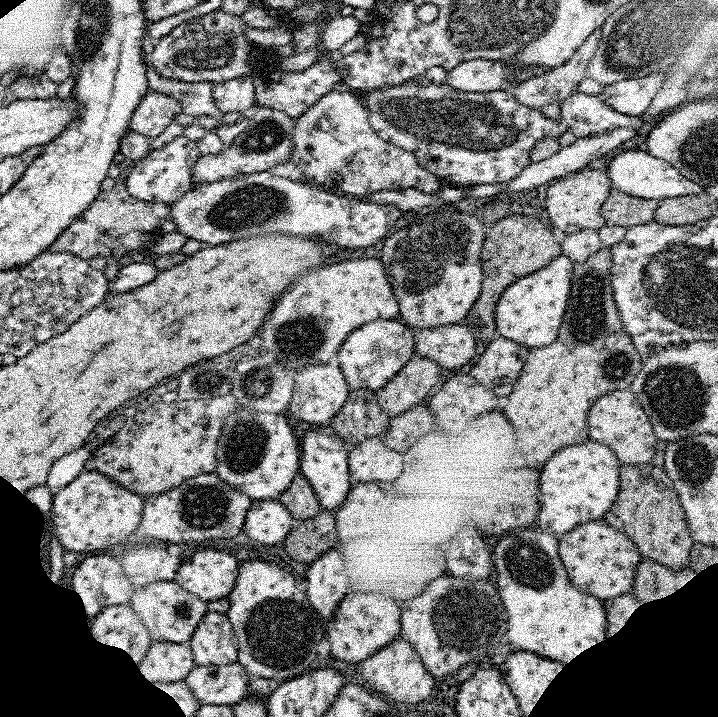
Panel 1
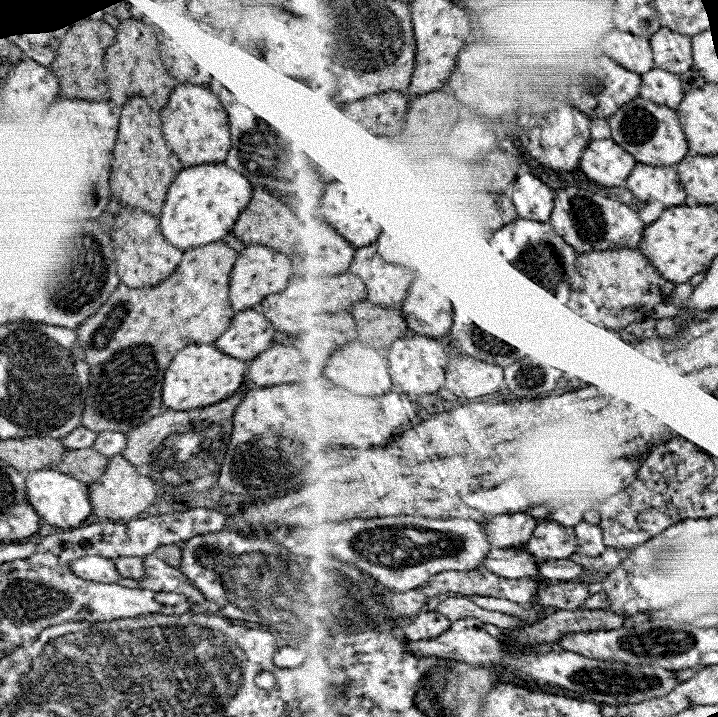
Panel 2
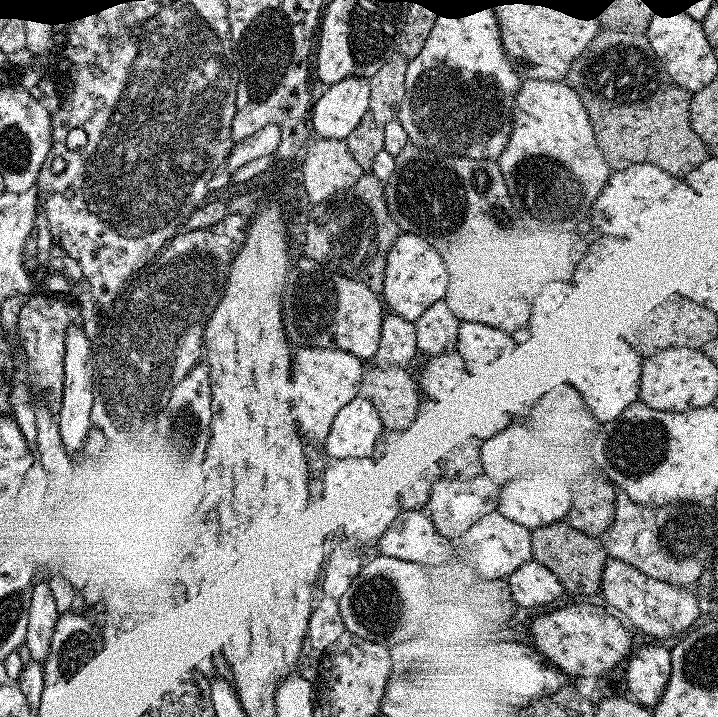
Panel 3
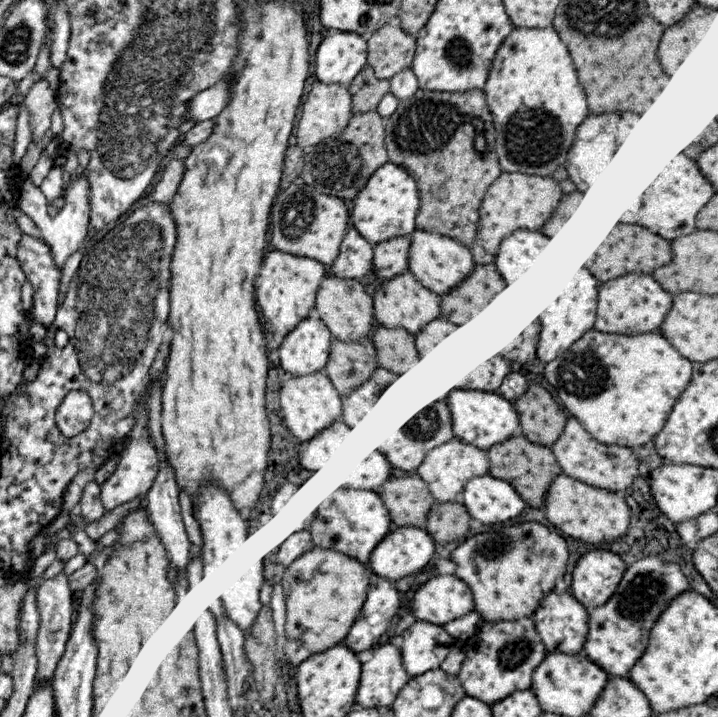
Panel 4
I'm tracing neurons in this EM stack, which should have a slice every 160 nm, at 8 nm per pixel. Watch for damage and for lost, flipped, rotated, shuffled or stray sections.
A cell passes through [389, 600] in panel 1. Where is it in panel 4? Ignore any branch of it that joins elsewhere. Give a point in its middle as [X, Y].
[507, 572]

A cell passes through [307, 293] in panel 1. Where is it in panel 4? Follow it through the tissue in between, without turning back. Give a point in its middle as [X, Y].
[289, 283]

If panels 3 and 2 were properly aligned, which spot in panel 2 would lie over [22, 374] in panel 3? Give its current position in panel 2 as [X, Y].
[420, 705]

